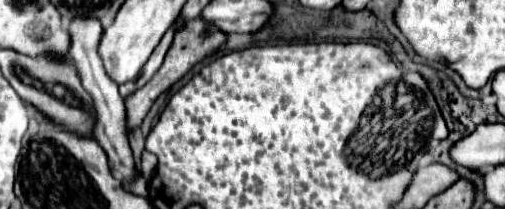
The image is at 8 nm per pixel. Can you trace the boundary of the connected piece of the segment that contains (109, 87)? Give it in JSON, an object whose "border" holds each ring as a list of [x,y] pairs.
{"border":[[[75,18],[69,26],[69,36],[71,36],[71,48],[69,48],[69,56],[79,72],[79,78],[85,86],[85,90],[93,96],[95,100],[95,110],[97,110],[97,126],[95,126],[95,138],[101,144],[101,148],[105,150],[105,154],[109,156],[109,166],[113,172],[117,172],[117,178],[125,184],[131,184],[137,178],[137,168],[133,162],[133,152],[127,140],[127,112],[125,112],[125,102],[117,92],[115,82],[111,82],[103,70],[101,58],[97,54],[97,46],[101,40],[103,28],[101,22],[97,18]]]}

